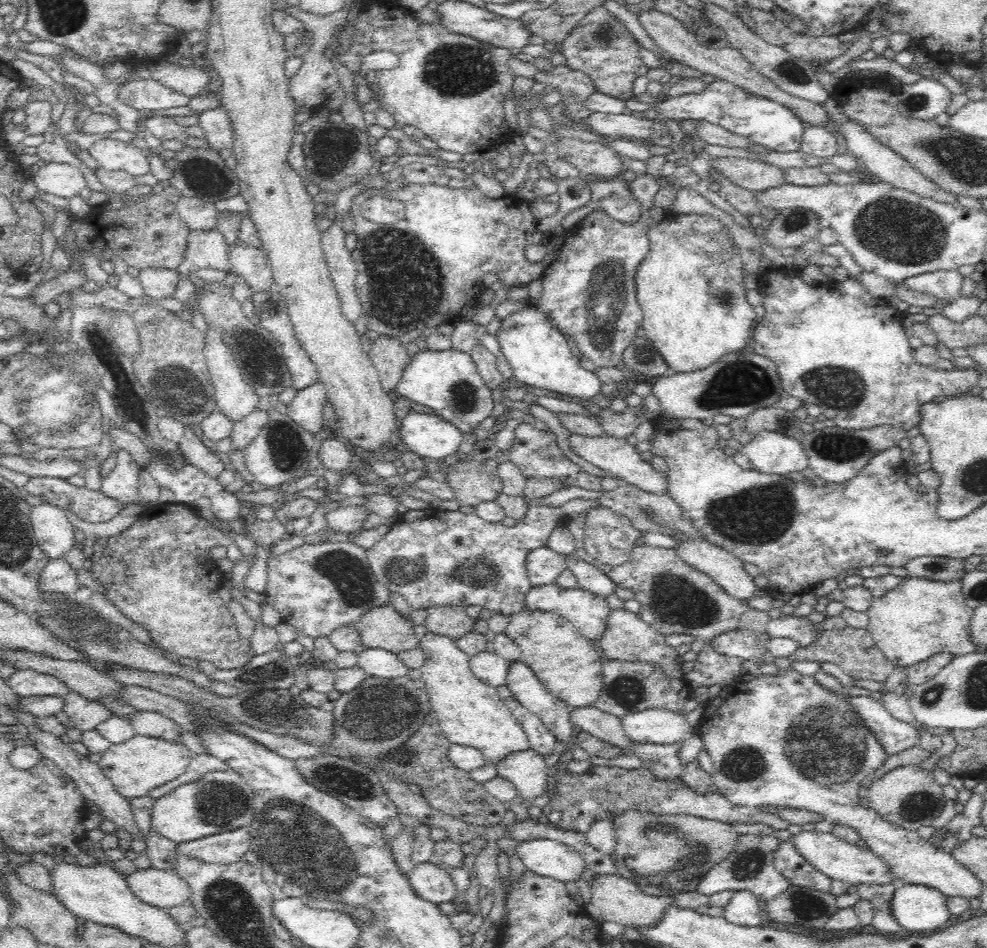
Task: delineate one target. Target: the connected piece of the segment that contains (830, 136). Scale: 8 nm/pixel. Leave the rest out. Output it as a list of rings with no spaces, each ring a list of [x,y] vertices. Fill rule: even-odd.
[[[808,127],[803,138],[801,151],[818,157],[818,161],[840,155],[844,151],[840,137],[832,130]]]

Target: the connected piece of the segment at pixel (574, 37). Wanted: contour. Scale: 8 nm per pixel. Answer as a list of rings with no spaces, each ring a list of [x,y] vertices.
[[[602,4],[594,6],[580,24],[560,43],[558,49],[566,57],[570,69],[586,74],[598,93],[626,102],[633,96],[633,85],[638,76],[651,70],[640,56],[640,45],[620,19]]]

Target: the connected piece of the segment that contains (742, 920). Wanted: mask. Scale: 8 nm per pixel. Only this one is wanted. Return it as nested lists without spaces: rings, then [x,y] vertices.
[[[735,891],[732,900],[723,908],[723,917],[738,926],[764,925],[762,904],[759,898],[748,891]]]

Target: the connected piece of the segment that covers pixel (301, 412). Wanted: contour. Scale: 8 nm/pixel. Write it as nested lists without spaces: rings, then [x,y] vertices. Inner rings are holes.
[[[312,382],[306,388],[297,389],[295,397],[287,406],[290,418],[317,437],[324,435],[322,408],[326,404],[327,392],[323,382]]]

